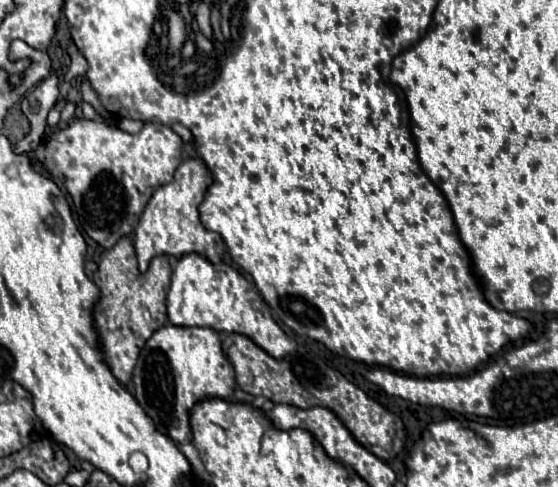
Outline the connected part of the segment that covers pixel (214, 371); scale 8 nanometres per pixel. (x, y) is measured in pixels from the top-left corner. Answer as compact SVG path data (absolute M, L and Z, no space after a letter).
M163 325L139 353L133 371L133 395L155 421L157 429L175 443L191 443L189 409L205 397L229 399L235 387L235 371L221 349L219 331L211 327Z

